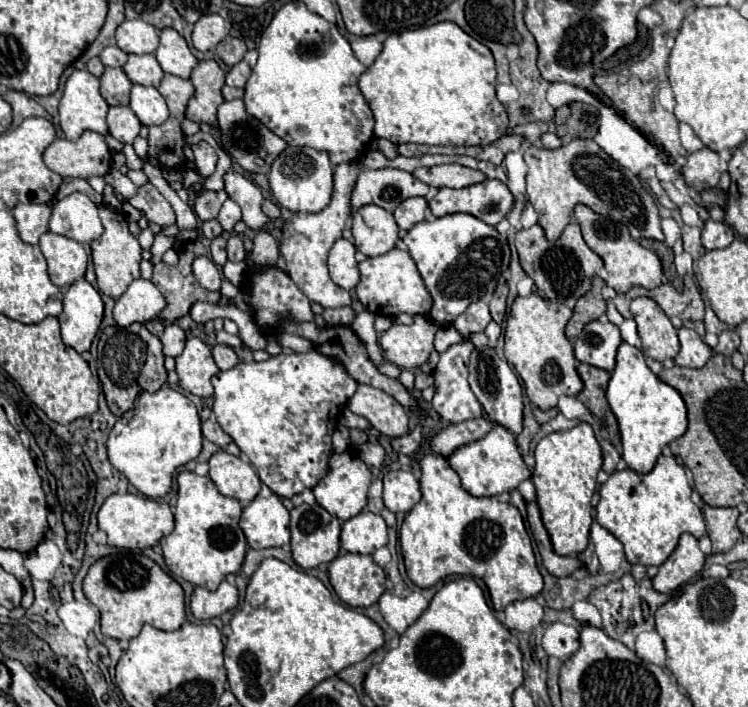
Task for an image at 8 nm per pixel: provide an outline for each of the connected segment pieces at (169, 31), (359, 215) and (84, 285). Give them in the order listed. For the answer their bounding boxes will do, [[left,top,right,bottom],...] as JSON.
[[154,28,198,80],[352,204,400,258],[58,278,102,354]]

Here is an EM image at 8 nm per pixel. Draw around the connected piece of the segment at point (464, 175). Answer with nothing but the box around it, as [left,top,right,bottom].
[414,164,486,188]

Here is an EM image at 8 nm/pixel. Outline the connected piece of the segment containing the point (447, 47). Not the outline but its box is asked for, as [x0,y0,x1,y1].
[358,22,508,146]

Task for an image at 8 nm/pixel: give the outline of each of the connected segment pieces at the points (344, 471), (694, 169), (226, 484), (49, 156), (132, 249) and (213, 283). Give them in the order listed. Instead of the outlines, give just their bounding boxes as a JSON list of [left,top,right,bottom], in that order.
[[312,452,372,520],[682,148,728,192],[208,450,262,502],[44,132,112,178],[92,204,142,300],[192,256,220,290]]

